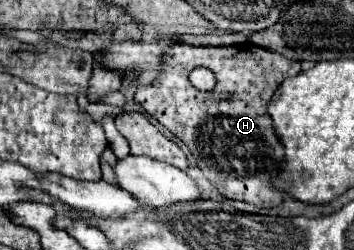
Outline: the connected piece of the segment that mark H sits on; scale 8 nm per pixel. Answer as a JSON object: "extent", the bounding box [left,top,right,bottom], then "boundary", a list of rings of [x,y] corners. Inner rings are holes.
{"extent":[134,42,300,208],"boundary":[[[244,42],[238,46],[224,46],[224,48],[222,46],[196,48],[188,44],[176,44],[170,58],[166,58],[166,74],[162,74],[162,78],[156,78],[148,86],[140,86],[134,100],[190,148],[190,152],[198,162],[198,168],[224,198],[244,200],[258,208],[274,208],[280,206],[280,190],[272,186],[272,180],[276,178],[280,162],[284,158],[284,148],[274,134],[272,118],[266,112],[266,104],[272,98],[274,90],[282,84],[282,80],[296,74],[300,74],[300,62],[288,60],[282,54],[270,50],[262,50],[252,42]],[[198,66],[210,68],[214,72],[216,76],[214,90],[200,92],[190,84],[188,74]]]}

